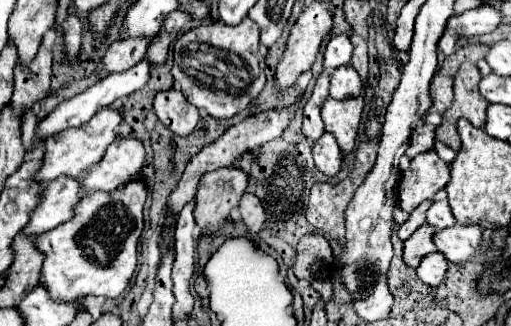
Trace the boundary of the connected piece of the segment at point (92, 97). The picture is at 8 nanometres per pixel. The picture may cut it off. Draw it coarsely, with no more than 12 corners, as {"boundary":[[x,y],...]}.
{"boundary":[[147,61],[59,103],[37,123],[39,141],[81,127],[149,81]]}

